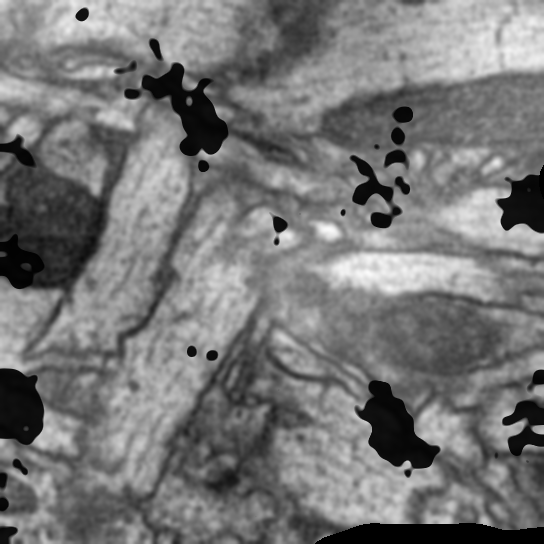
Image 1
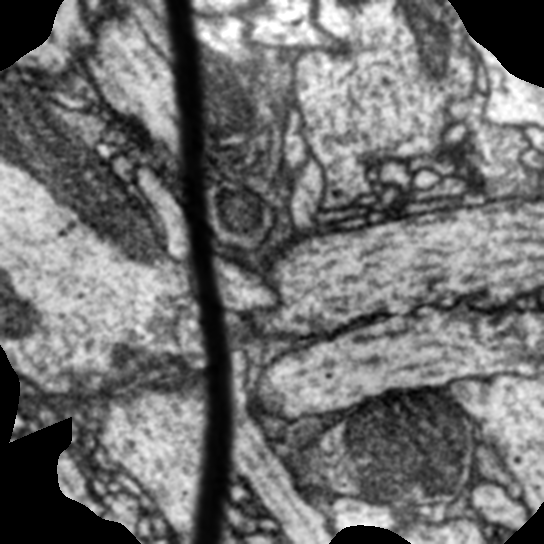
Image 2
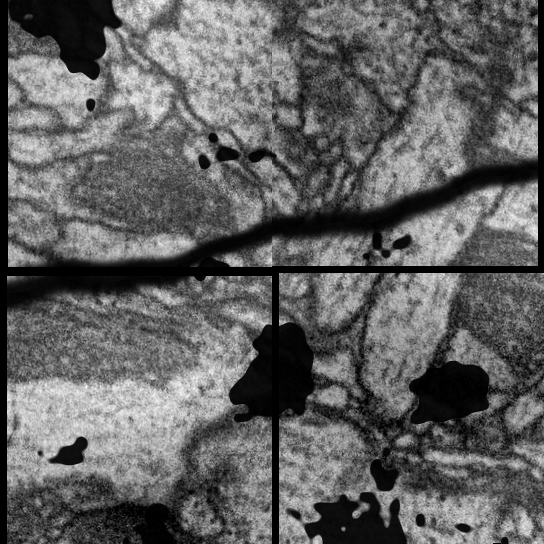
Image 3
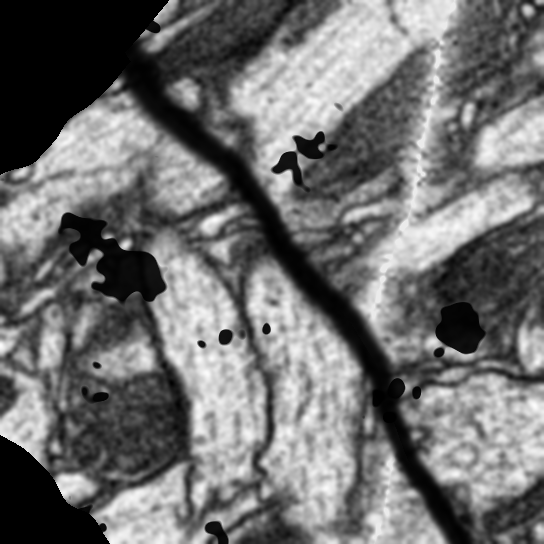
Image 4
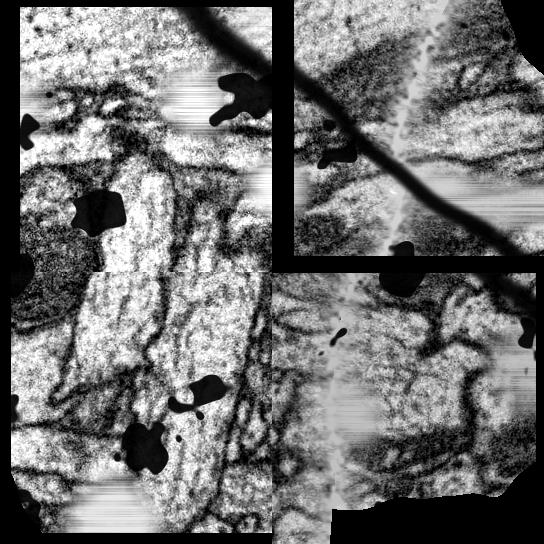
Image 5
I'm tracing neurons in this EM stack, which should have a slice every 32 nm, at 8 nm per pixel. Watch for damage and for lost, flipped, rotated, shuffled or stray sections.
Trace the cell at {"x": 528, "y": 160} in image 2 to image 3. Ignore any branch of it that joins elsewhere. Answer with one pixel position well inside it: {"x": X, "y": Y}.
{"x": 421, "y": 0}

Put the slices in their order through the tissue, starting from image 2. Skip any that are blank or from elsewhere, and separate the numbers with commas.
2, 5, 1, 3, 4

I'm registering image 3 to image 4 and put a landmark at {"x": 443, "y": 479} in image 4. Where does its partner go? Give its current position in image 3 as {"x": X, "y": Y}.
{"x": 277, "y": 55}

